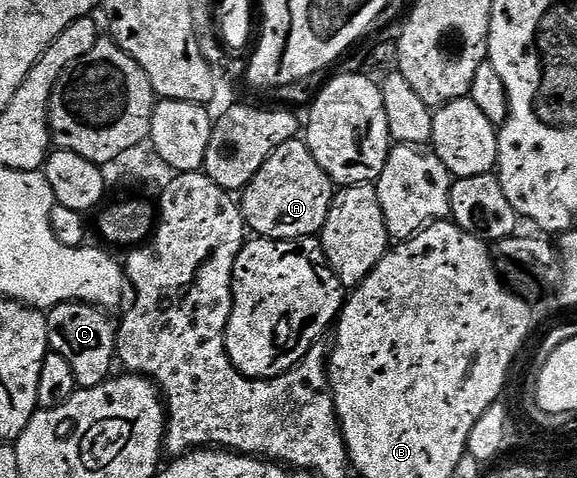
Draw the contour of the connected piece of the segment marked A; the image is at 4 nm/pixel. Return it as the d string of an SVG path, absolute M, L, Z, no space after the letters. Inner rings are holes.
M300 137L287 140L287 144L279 144L271 156L267 156L267 164L255 172L244 190L239 194L239 205L245 216L246 227L258 238L274 238L280 242L290 242L292 238L312 238L320 235L325 227L327 212L333 207L335 183L329 179L327 172L315 160L311 148Z

